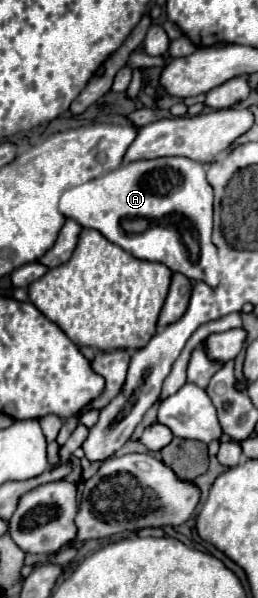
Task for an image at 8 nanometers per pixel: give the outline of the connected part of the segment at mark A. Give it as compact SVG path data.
M155 158L129 162L67 190L59 200L59 212L77 220L83 228L99 230L109 242L139 260L161 262L191 280L217 286L219 258L217 248L211 244L213 188L205 178L205 166L195 160Z

